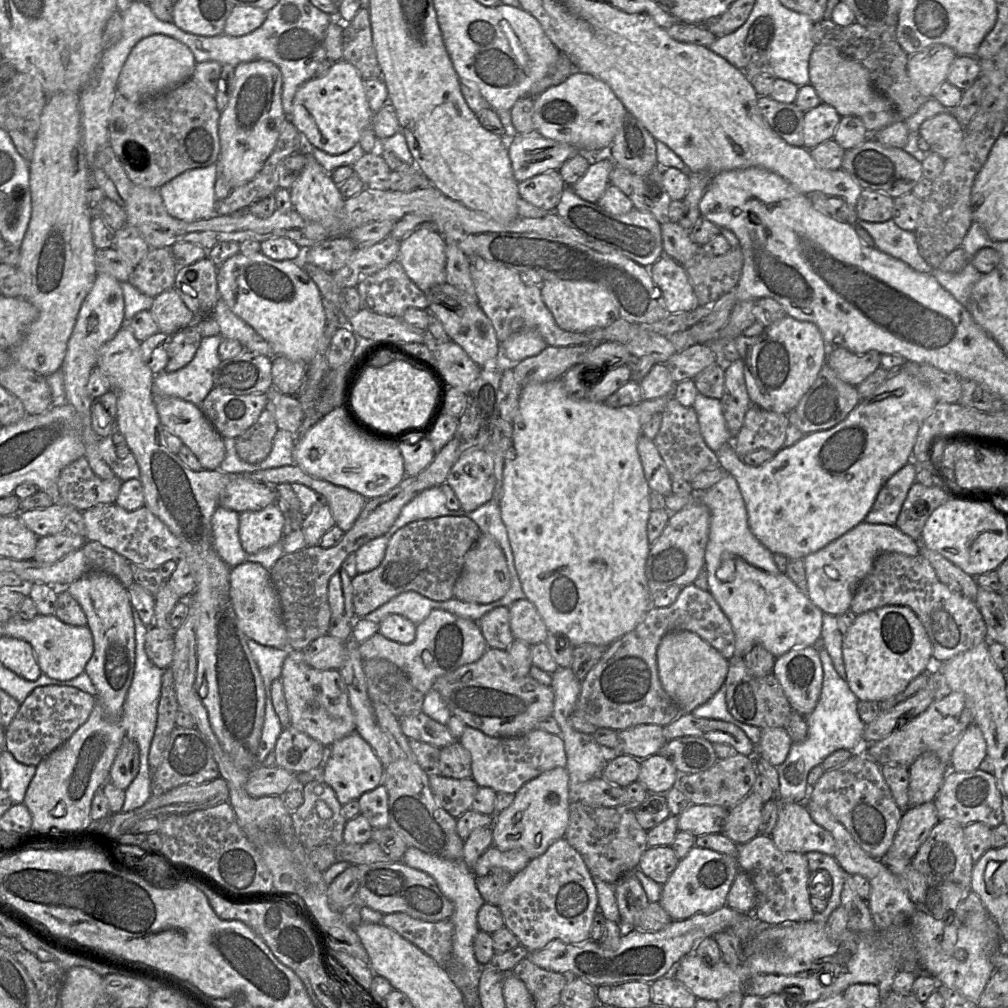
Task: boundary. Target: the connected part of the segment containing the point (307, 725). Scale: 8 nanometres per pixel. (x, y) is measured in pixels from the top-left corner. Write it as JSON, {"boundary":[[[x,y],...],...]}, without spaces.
{"boundary":[[[289,650],[279,680],[291,725],[325,747],[355,732],[355,718],[339,670],[317,670],[306,664],[303,651]]]}

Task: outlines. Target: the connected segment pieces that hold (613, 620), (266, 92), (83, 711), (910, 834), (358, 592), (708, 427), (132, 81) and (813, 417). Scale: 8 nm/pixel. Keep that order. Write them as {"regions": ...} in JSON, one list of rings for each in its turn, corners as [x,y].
{"regions":[[[[559,379],[544,383],[531,383],[521,388],[518,411],[512,421],[512,448],[516,451],[516,456],[513,459],[504,460],[502,493],[499,500],[501,519],[507,529],[514,566],[525,598],[536,607],[548,632],[564,636],[574,647],[584,644],[608,647],[615,640],[632,631],[652,607],[653,599],[651,599],[645,575],[646,561],[651,546],[647,536],[647,524],[651,512],[650,489],[637,451],[637,442],[642,435],[644,424],[653,414],[663,412],[671,396],[673,395],[664,395],[653,400],[642,400],[636,405],[611,408],[605,403],[571,398]]],[[[253,60],[242,62],[235,67],[234,89],[219,119],[220,155],[217,162],[218,174],[232,189],[252,180],[272,153],[281,133],[281,123],[287,118],[282,108],[281,94],[282,75],[274,63],[267,60]]],[[[56,685],[37,687],[20,705],[5,730],[5,749],[18,762],[37,766],[87,721],[95,704],[96,697],[78,688]]],[[[934,802],[910,806],[904,811],[893,845],[882,858],[895,875],[900,875],[912,863],[919,848],[939,821]]],[[[442,516],[411,522],[389,540],[378,567],[351,578],[352,602],[357,618],[363,618],[395,596],[414,591],[433,601],[453,598],[453,589],[466,553],[481,535],[477,524],[465,516]]],[[[697,392],[692,407],[697,414],[700,432],[711,450],[716,453],[724,444],[733,442],[734,438],[728,430],[719,399]]],[[[163,34],[148,36],[131,50],[118,79],[118,94],[139,102],[166,92],[192,78],[196,61],[191,50],[180,41]]],[[[825,363],[815,382],[803,395],[797,406],[788,413],[788,420],[791,425],[799,428],[805,435],[827,430],[842,422],[860,401],[857,387],[841,380]]]]}

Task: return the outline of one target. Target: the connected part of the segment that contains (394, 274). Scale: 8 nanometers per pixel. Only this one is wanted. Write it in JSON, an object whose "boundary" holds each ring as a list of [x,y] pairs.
{"boundary":[[[398,260],[362,279],[356,286],[361,307],[391,317],[402,317],[408,308],[428,310],[426,294],[407,276]]]}

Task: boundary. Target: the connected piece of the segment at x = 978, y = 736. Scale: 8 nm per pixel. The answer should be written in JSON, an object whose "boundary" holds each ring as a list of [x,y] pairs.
{"boundary":[[[972,723],[952,753],[950,771],[972,772],[978,770],[986,757],[986,740],[980,728]]]}

